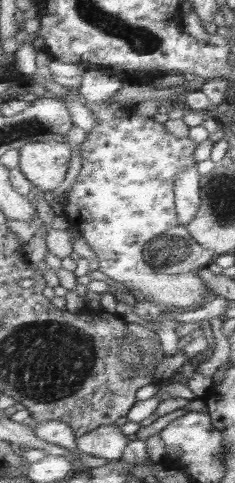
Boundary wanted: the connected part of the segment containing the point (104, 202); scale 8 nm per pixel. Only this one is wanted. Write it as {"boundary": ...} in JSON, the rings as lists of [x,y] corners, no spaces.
{"boundary":[[[88,71],[80,85],[80,95],[94,111],[100,124],[88,134],[88,138],[80,145],[82,168],[71,187],[65,202],[64,217],[70,224],[75,225],[83,235],[83,239],[96,255],[99,263],[98,270],[111,280],[122,284],[135,296],[139,303],[155,302],[167,304],[168,307],[179,309],[197,306],[209,292],[203,279],[196,271],[167,277],[157,273],[146,263],[144,245],[158,235],[167,233],[171,228],[179,226],[180,219],[176,210],[176,195],[174,185],[176,175],[186,167],[195,165],[195,149],[198,145],[186,137],[176,137],[167,132],[165,125],[155,123],[153,119],[139,116],[135,108],[128,104],[105,104],[109,97],[119,93],[123,83],[113,74]]]}

